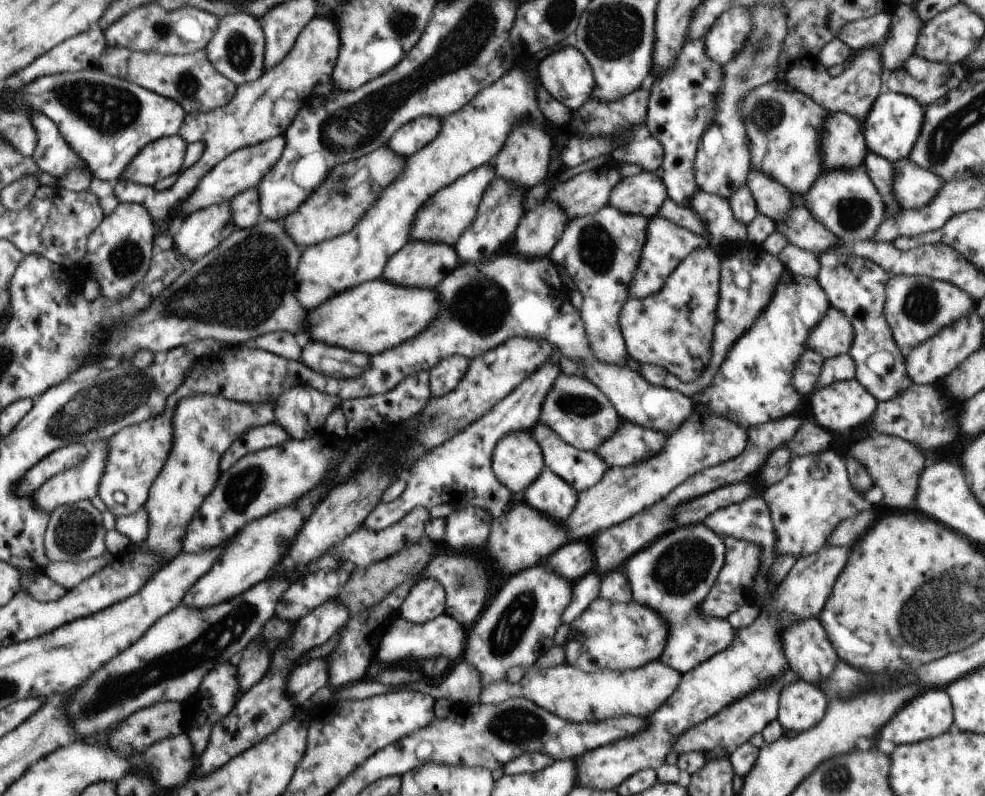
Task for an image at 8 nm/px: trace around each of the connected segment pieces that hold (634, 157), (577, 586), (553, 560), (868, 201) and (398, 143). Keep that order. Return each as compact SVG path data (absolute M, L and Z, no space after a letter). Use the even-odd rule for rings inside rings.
M652 136L639 141L630 141L622 147L616 147L612 152L616 162L630 163L640 166L644 172L659 172L663 163L664 148Z
M586 574L578 582L574 582L572 588L572 600L562 614L562 624L571 624L580 614L582 614L595 598L598 598L600 590L600 576L596 574Z
M582 542L564 544L544 564L546 562L554 574L566 580L576 580L584 576L586 572L590 572L595 566L594 552L590 552L590 548Z
M864 166L852 170L822 172L803 196L808 212L841 241L872 240L872 236L884 220L882 195L868 178Z
M434 116L415 118L402 128L398 128L387 146L390 146L398 156L412 156L420 152L426 144L430 144L434 138L438 138L440 128L442 128L442 118Z

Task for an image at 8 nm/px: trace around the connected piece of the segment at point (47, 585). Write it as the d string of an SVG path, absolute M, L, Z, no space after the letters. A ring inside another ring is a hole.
M24 570L21 575L21 587L40 602L57 601L68 591L42 570Z

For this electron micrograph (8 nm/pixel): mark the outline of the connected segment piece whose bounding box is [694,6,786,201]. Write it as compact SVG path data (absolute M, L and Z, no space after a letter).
M752 6L752 32L748 34L742 50L722 65L722 86L716 91L716 116L704 130L696 160L694 174L696 186L700 191L726 199L747 184L750 172L750 140L746 136L743 114L740 114L742 100L758 86L776 80L778 74L778 56L782 42L786 38L786 12L778 6Z

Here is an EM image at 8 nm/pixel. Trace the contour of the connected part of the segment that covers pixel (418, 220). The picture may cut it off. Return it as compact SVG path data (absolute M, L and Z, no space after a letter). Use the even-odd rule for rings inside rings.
M484 164L476 170L471 170L468 174L458 178L434 193L434 198L428 202L414 216L414 224L410 230L410 241L426 240L426 242L438 242L438 244L447 244L456 246L459 236L470 226L476 210L480 206L480 200L484 196L484 190L490 186L494 180L494 168L490 164Z

